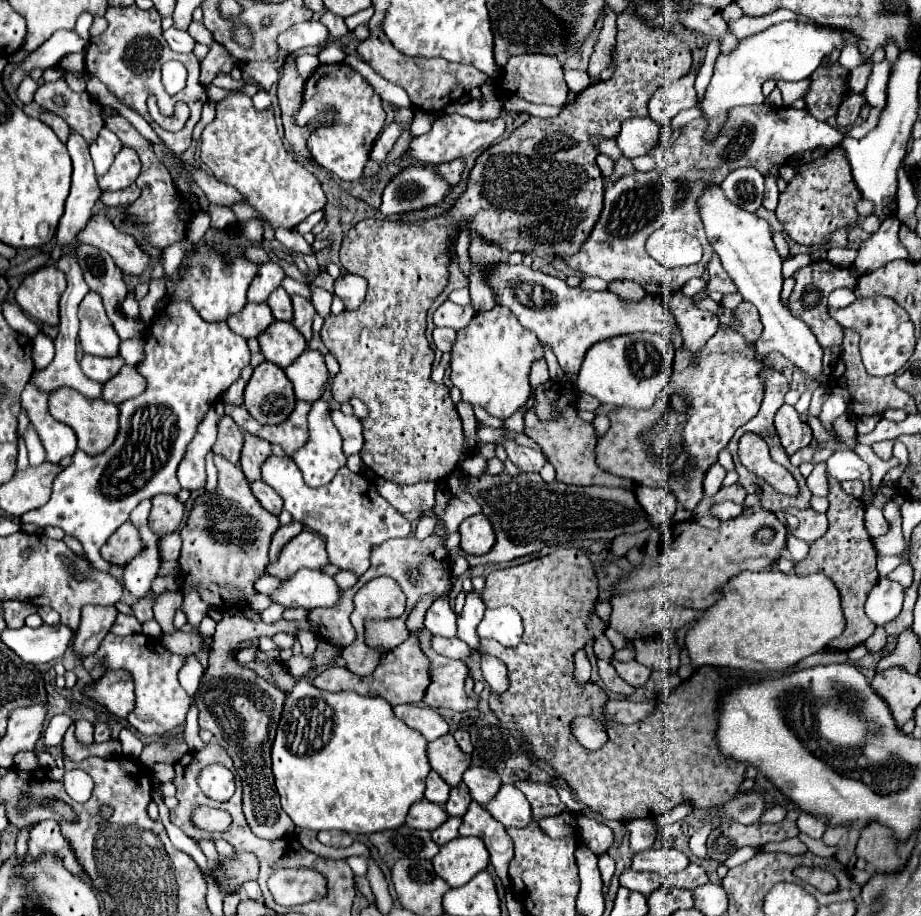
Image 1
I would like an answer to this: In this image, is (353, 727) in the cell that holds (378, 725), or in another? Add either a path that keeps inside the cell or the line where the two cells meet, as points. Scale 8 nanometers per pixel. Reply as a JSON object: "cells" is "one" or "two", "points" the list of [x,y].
{"cells":"one","points":[[366,728]]}

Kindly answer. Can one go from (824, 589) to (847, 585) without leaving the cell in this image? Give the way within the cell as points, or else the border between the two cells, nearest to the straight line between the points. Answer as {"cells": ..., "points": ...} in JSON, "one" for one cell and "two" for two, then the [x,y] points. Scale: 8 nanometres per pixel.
{"cells":"two","points":[[794,572],[799,576],[821,573],[833,581],[840,594],[841,610],[846,620],[845,626]]}

